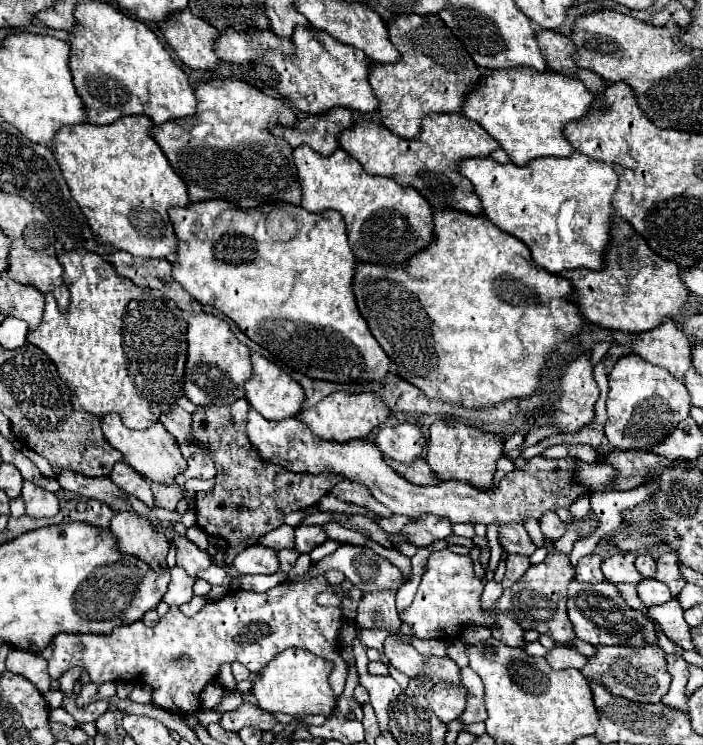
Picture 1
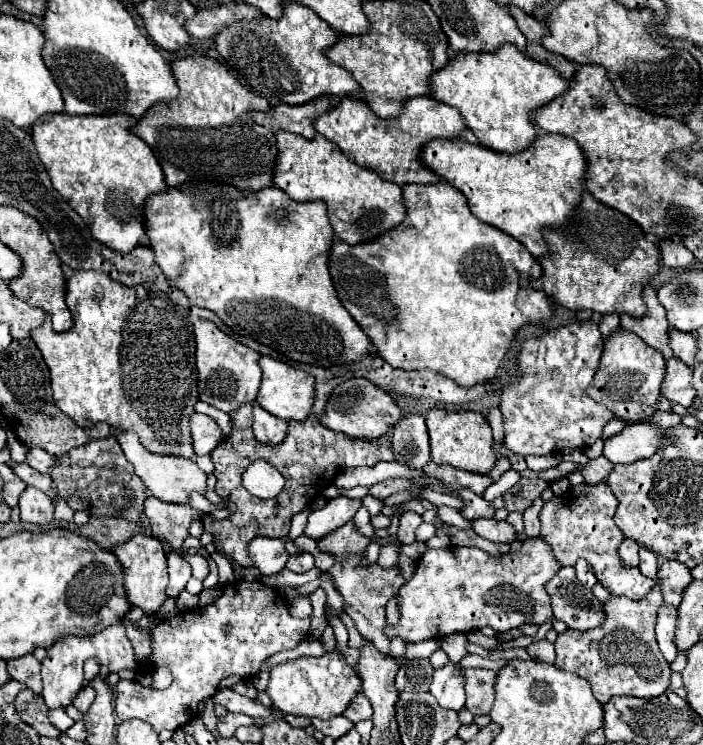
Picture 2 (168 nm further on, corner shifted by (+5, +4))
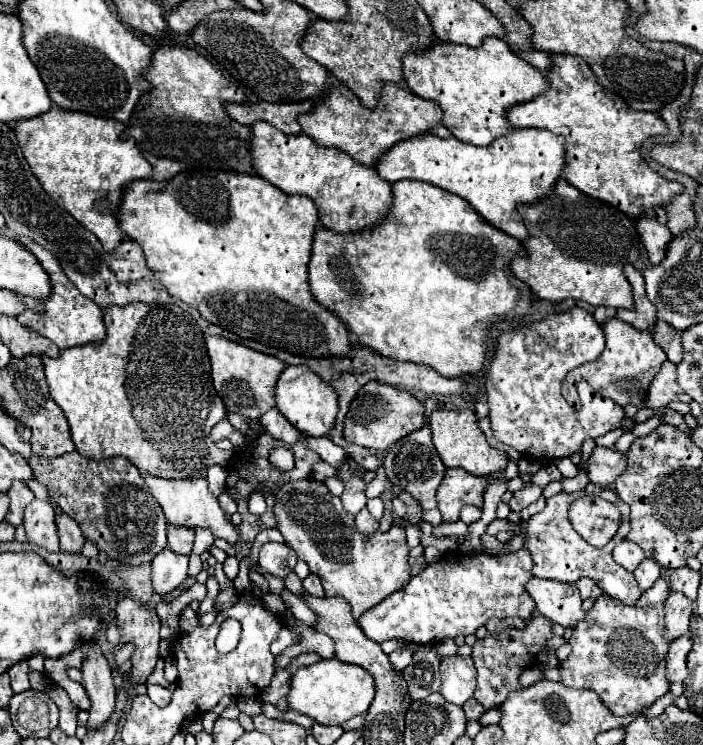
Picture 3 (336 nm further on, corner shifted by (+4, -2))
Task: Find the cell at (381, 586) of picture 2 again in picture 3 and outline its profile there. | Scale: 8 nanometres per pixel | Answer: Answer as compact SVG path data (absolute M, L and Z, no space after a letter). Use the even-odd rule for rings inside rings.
M313 478L285 482L275 494L273 514L285 544L293 548L299 560L305 560L311 572L321 578L325 596L343 596L355 618L385 600L389 594L407 586L411 580L405 530L391 526L387 532L379 530L371 536L363 536L355 528L355 518L347 516L341 500L333 496L323 482Z

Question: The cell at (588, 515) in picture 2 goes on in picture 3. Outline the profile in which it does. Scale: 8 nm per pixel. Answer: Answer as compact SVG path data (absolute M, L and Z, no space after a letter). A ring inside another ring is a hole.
M589 484L581 494L575 494L575 492L573 492L573 494L559 492L559 494L555 494L553 498L547 498L545 510L539 512L539 514L535 514L535 516L531 516L527 522L519 520L517 524L513 524L513 522L509 522L509 520L493 520L493 522L489 524L489 528L487 528L487 532L491 534L491 532L503 532L503 530L507 530L507 532L513 532L515 536L523 534L523 536L525 536L525 544L523 544L523 546L531 552L531 558L533 558L533 568L531 568L533 576L537 576L537 578L547 578L547 580L561 580L561 582L567 582L567 584L575 584L579 578L591 578L607 596L617 598L617 600L621 600L623 604L629 606L629 604L635 604L635 602L639 600L641 590L639 590L637 584L635 584L633 572L627 572L625 568L621 568L621 566L613 560L613 556L611 556L613 548L615 548L621 540L625 540L625 536L627 536L627 532L629 532L629 518L627 518L627 516L629 516L627 504L623 504L623 500L619 500L613 490L607 490L607 488ZM583 494L597 494L597 496L601 496L601 498L613 502L613 504L623 512L623 516L625 516L625 520L623 520L621 528L617 530L615 538L611 540L611 544L607 544L607 546L603 546L603 548L595 548L595 546L587 544L587 542L573 530L571 522L567 520L567 510L569 510L571 502L577 500L579 496L583 496Z

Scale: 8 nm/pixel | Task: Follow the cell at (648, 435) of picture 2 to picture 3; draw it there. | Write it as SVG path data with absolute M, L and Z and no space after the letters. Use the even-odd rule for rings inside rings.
M597 446L591 454L591 458L587 462L579 462L577 464L579 470L585 470L587 472L587 478L589 482L601 486L601 488L607 488L615 482L615 478L623 472L625 468L625 454L621 452L615 452L613 448L603 448L603 446Z

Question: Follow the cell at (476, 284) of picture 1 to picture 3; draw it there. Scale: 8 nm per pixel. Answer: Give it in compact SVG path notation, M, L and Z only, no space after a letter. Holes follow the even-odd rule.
M417 180L395 182L391 190L393 204L385 220L373 228L337 234L325 226L317 226L309 258L309 288L313 298L347 324L359 344L391 360L425 364L445 378L475 374L485 364L487 328L531 310L533 296L529 286L509 270L511 258L525 254L525 250L519 240L487 224L469 202L447 190Z

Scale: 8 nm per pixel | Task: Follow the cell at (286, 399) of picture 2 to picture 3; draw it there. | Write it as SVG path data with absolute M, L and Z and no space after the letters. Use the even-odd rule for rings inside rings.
M287 366L285 372L281 374L277 388L275 388L275 400L277 400L277 408L279 412L303 434L313 436L313 438L321 438L321 436L329 436L329 432L335 426L335 418L337 418L337 394L335 390L321 380L311 368L303 366Z

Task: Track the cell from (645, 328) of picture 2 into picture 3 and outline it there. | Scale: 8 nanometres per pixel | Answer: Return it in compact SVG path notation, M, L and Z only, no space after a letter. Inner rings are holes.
M627 264L623 268L629 284L633 286L633 302L635 306L631 310L617 310L617 318L635 326L637 330L653 330L653 324L657 320L657 312L653 308L653 304L647 300L645 296L645 282L643 282L643 276L641 272L633 266L633 264Z

